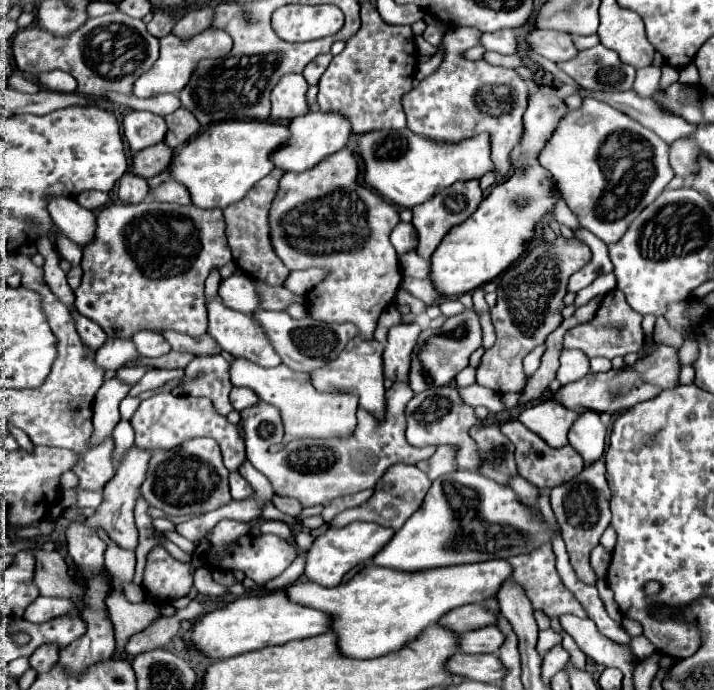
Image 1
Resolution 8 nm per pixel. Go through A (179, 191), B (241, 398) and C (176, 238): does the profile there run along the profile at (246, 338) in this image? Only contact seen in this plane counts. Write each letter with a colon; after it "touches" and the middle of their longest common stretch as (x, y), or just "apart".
A: apart
B: apart
C: touches (206, 318)

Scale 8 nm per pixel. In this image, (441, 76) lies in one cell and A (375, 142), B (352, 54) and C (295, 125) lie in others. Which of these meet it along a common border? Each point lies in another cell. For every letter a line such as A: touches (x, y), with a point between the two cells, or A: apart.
A: touches (433, 138)
B: touches (402, 105)
C: apart

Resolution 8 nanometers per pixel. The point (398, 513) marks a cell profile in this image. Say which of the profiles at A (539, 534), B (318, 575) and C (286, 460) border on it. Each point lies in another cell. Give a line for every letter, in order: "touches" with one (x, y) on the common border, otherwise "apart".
A: touches (417, 510)
B: touches (373, 523)
C: touches (390, 467)

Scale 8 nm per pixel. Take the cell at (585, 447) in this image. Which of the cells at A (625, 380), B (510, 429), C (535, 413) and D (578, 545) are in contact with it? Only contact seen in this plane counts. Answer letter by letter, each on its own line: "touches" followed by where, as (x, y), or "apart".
A: touches (590, 410)
B: touches (578, 453)
C: touches (570, 427)
D: touches (594, 462)

